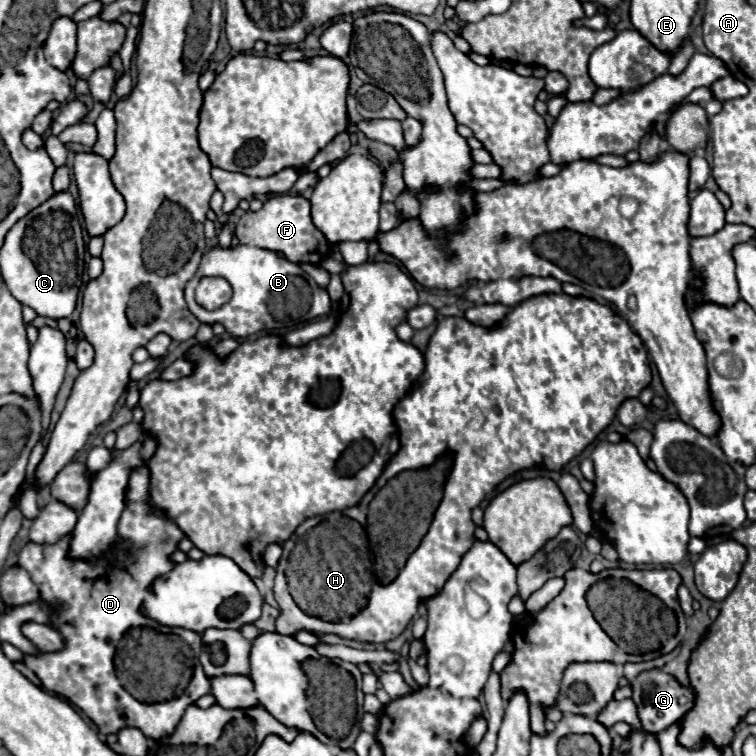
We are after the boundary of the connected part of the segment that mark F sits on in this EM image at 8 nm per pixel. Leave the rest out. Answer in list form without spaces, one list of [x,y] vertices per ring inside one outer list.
[[[278,194],[268,198],[258,212],[248,212],[242,218],[242,222],[236,226],[236,236],[242,244],[282,252],[290,262],[296,262],[296,264],[302,264],[302,262],[320,264],[324,258],[330,256],[330,242],[312,224],[310,202],[302,196]]]

